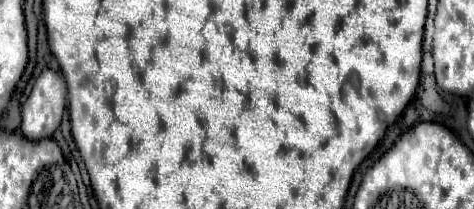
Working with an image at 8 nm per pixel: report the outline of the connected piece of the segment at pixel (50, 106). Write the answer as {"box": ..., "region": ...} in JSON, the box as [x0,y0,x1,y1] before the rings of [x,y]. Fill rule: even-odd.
{"box":[21,70,67,140],"region":[[[43,70],[35,80],[31,96],[23,104],[21,134],[27,140],[51,138],[59,128],[65,112],[67,84],[63,76],[53,70]]]}

